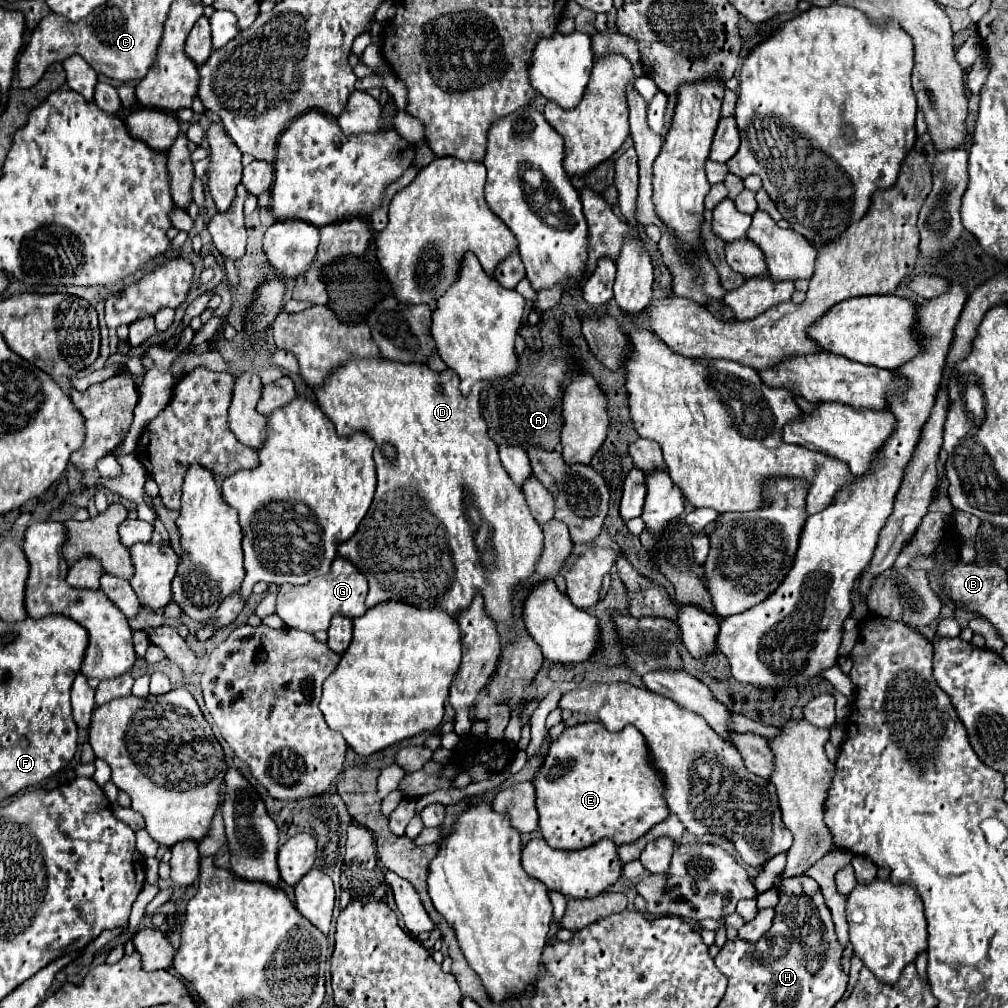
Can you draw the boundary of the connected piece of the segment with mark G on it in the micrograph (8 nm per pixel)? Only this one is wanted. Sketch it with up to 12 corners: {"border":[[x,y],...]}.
{"border":[[337,556],[305,586],[279,586],[289,628],[327,630],[367,610],[367,578]]}

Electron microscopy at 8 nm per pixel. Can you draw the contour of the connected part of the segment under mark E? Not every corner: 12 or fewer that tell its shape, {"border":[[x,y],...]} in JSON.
{"border":[[635,726],[565,728],[535,776],[543,840],[635,842],[669,816]]}

